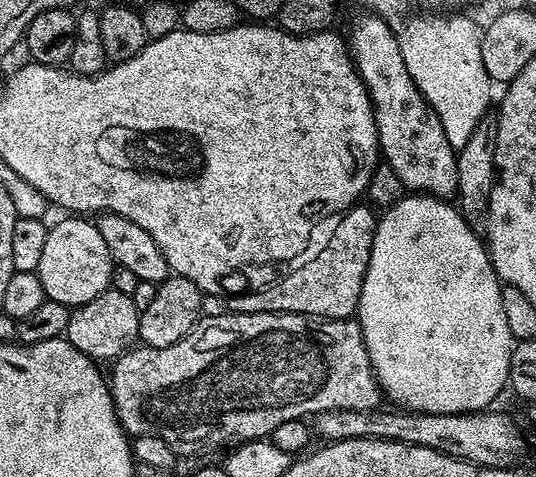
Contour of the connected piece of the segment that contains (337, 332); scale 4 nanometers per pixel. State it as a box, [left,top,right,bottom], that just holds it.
[108,313,384,457]

